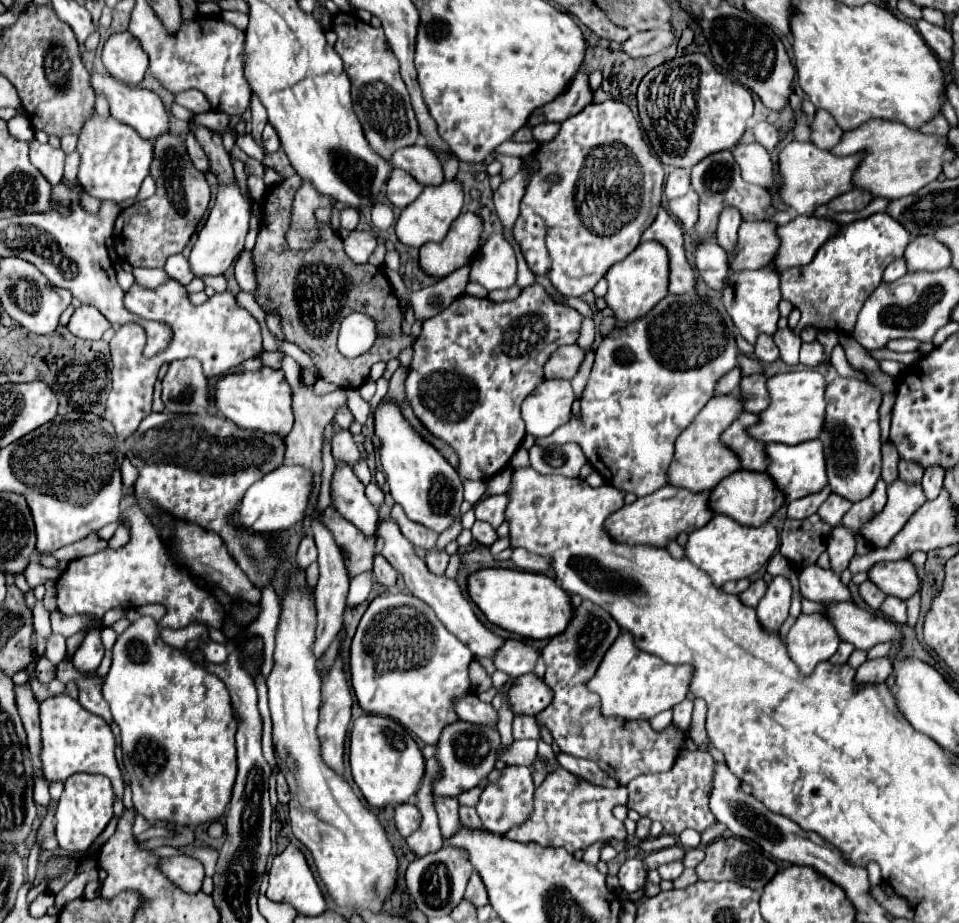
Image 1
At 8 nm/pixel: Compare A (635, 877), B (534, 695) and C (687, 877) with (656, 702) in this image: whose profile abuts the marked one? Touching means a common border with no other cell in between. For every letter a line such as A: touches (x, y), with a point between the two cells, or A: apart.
A: apart
B: apart
C: apart

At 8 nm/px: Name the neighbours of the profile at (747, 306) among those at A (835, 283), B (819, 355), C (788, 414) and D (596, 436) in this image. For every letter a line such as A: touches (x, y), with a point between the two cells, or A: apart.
A: touches (779, 287)
B: apart
C: apart
D: touches (728, 313)

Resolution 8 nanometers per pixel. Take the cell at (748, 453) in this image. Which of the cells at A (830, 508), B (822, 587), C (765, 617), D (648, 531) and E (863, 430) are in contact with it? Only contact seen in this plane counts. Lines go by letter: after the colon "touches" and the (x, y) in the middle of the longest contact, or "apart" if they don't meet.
A: apart
B: apart
C: apart
D: apart
E: apart

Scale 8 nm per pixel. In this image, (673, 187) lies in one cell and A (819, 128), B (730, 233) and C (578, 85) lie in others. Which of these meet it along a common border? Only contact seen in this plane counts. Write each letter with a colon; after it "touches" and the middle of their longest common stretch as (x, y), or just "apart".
A: apart
B: apart
C: apart

